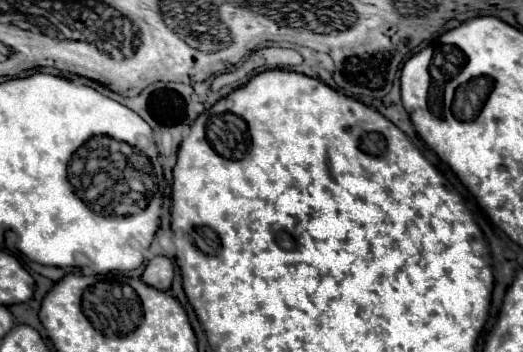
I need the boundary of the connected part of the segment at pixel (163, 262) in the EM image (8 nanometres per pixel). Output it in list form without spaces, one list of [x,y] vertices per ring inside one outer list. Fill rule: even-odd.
[[[155,257],[147,263],[141,279],[159,291],[169,291],[173,283],[173,263],[167,257]]]

